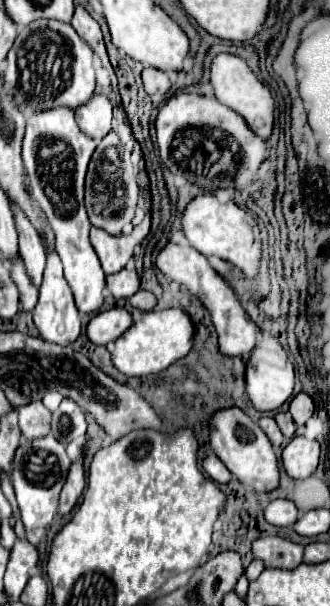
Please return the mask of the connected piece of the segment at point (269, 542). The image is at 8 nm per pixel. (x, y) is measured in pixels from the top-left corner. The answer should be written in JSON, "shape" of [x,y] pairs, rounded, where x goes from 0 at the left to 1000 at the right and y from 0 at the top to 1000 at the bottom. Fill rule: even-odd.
{"shape":[[[812,884],[764,894],[764,917],[800,927],[800,937],[897,937],[915,927],[915,901],[867,888]]]}

